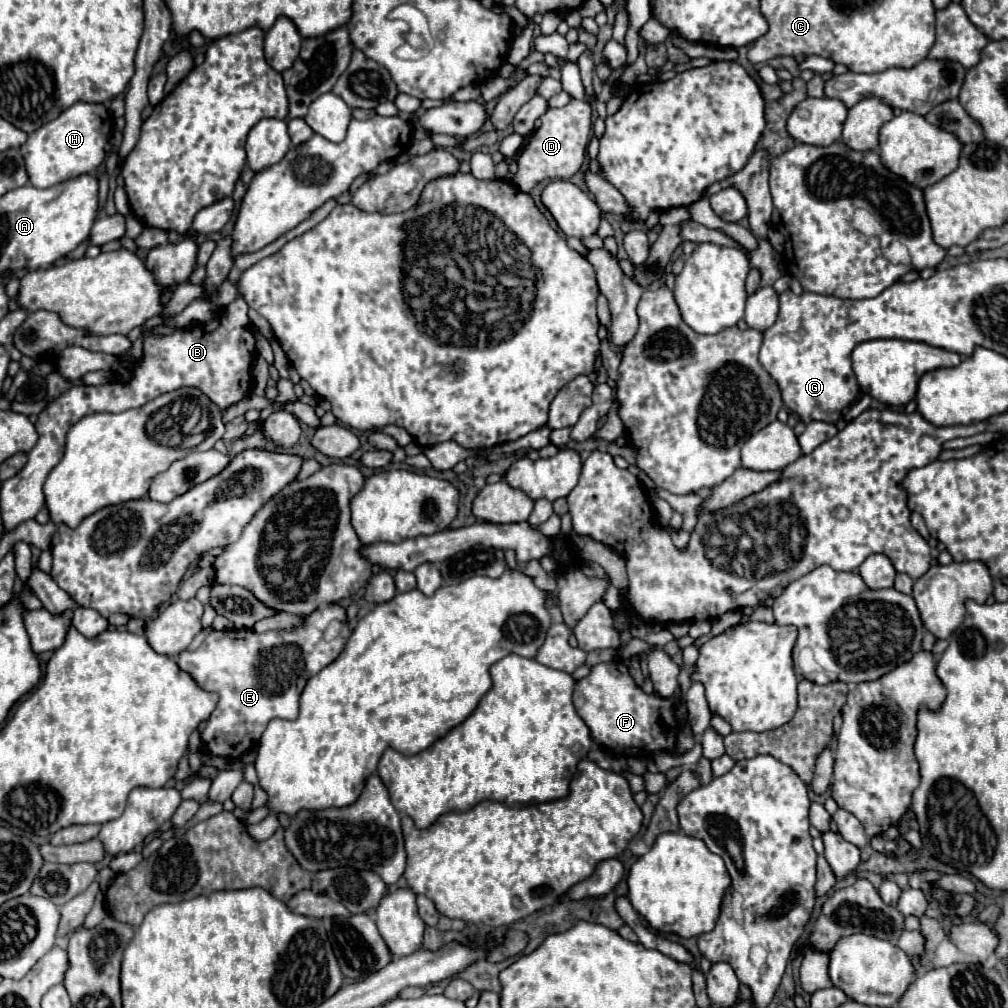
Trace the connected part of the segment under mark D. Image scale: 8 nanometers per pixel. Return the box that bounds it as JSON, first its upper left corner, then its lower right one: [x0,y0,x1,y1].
[513,100,591,192]

